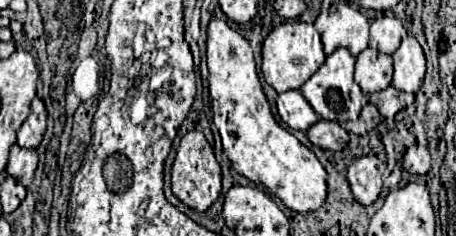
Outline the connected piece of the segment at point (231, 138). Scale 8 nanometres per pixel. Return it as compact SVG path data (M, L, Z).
M212 18L210 24L208 24L206 58L208 58L208 72L210 72L210 76L208 76L210 86L208 88L210 88L212 120L214 120L214 126L218 128L218 132L222 136L224 154L232 162L232 168L238 174L252 180L254 184L266 186L266 190L272 196L280 198L282 204L286 208L290 208L290 210L296 210L296 212L302 212L302 214L318 210L326 200L326 170L318 162L314 152L310 148L302 146L298 142L298 138L292 136L288 130L284 130L276 122L276 118L272 116L270 104L268 104L266 96L264 96L264 90L262 90L260 80L258 80L258 72L256 72L250 42L244 36L240 36L236 30L232 30L224 20Z

